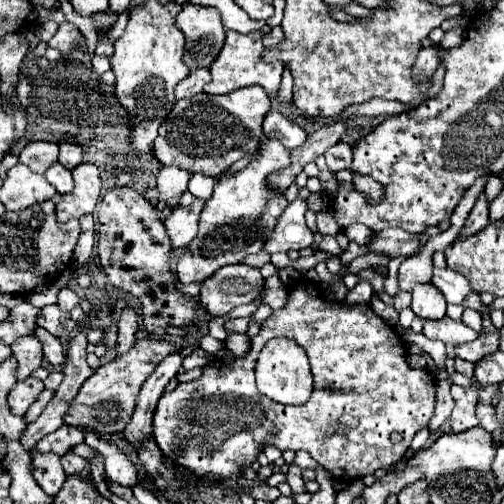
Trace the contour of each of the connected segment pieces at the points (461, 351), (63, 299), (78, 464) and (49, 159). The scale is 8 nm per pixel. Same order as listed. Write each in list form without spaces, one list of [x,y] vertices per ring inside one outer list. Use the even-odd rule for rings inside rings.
[[[498,334],[496,336],[480,336],[480,338],[476,338],[470,344],[460,344],[456,348],[456,356],[476,364],[484,356],[494,354],[494,350],[498,350]]]
[[[64,288],[58,296],[58,306],[64,310],[64,312],[70,312],[74,306],[78,304],[78,296],[74,292],[70,292],[70,288]]]
[[[66,452],[62,456],[62,466],[64,466],[64,472],[66,474],[80,474],[84,478],[90,478],[90,466],[84,458],[72,454],[72,452]]]
[[[28,142],[20,152],[18,160],[32,168],[36,174],[44,174],[58,160],[56,142]]]

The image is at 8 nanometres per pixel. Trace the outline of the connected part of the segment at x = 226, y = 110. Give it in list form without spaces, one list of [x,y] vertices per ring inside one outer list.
[[[246,86],[226,96],[210,96],[206,92],[200,92],[198,96],[176,100],[172,112],[166,116],[162,128],[158,130],[158,138],[154,142],[152,152],[162,166],[176,166],[188,170],[190,174],[200,172],[206,176],[218,176],[242,156],[258,150],[262,138],[262,120],[268,110],[270,110],[270,96],[262,86]]]

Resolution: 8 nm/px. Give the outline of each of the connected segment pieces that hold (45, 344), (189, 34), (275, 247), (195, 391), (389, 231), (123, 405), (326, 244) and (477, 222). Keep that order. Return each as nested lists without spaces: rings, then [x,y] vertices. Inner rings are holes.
[[[38,328],[38,332],[34,332],[34,336],[42,342],[42,350],[44,350],[46,360],[52,366],[60,368],[64,364],[64,360],[66,360],[66,354],[64,354],[64,348],[62,348],[60,340],[56,336],[52,336],[50,332],[46,332],[44,328]]]
[[[184,4],[182,12],[176,16],[176,26],[186,36],[182,60],[188,70],[208,68],[222,50],[226,38],[226,30],[218,12],[214,12],[214,8]]]
[[[296,198],[292,204],[288,204],[274,226],[274,234],[264,242],[264,252],[288,252],[316,245],[314,234],[308,230],[304,220],[306,210],[308,206],[302,198]]]
[[[298,280],[290,286],[288,290],[288,302],[286,306],[274,310],[268,320],[264,324],[260,324],[260,332],[258,336],[252,340],[252,348],[250,352],[244,356],[244,358],[236,358],[236,362],[232,366],[226,366],[226,364],[214,364],[216,368],[214,370],[206,370],[202,372],[202,376],[198,380],[192,380],[192,382],[180,382],[172,392],[164,392],[162,398],[158,400],[158,406],[156,406],[156,412],[154,412],[154,440],[158,444],[158,448],[162,450],[162,454],[166,458],[170,458],[172,462],[178,462],[180,466],[186,466],[190,468],[194,474],[198,476],[220,476],[220,478],[238,478],[238,468],[242,466],[248,466],[252,464],[256,458],[258,458],[258,450],[266,444],[272,444],[272,446],[278,446],[280,450],[306,450],[320,466],[324,466],[332,478],[338,478],[342,482],[350,482],[354,478],[362,478],[366,474],[374,474],[378,468],[386,468],[386,466],[392,466],[396,464],[398,460],[404,458],[404,454],[408,452],[410,448],[410,442],[414,438],[414,434],[422,428],[428,426],[432,414],[434,414],[434,404],[436,404],[436,378],[432,378],[432,374],[428,370],[416,370],[412,366],[408,366],[406,362],[406,344],[404,340],[400,338],[400,334],[394,332],[394,328],[390,324],[386,324],[380,316],[374,314],[374,310],[370,308],[370,304],[344,304],[344,302],[334,302],[334,300],[328,300],[326,296],[320,294],[320,290],[308,282],[308,280]],[[276,336],[286,336],[286,338],[292,338],[296,340],[308,354],[310,358],[310,366],[312,366],[312,374],[314,374],[314,392],[310,396],[310,400],[302,406],[284,406],[284,404],[278,404],[278,402],[272,402],[270,398],[262,396],[256,388],[256,382],[254,382],[254,366],[256,366],[256,360],[258,360],[258,354],[260,350],[264,348],[264,344],[270,340],[270,338],[276,338]],[[250,400],[254,400],[260,410],[262,410],[262,418],[250,418]],[[392,432],[398,432],[402,436],[402,442],[400,444],[392,444],[390,440],[390,434]]]
[[[386,228],[374,232],[374,240],[368,246],[370,252],[388,254],[388,256],[412,256],[420,248],[420,234],[406,232],[402,228]]]
[[[142,338],[136,340],[136,344],[122,356],[116,356],[114,360],[102,364],[86,384],[82,384],[82,392],[74,398],[74,404],[70,404],[70,412],[66,412],[66,424],[90,430],[96,436],[104,440],[112,440],[116,434],[122,434],[128,422],[132,420],[132,414],[136,410],[136,396],[146,382],[146,378],[154,372],[154,368],[170,354],[176,352],[176,346],[168,340],[154,340],[154,338]]]
[[[323,236],[319,244],[317,244],[317,247],[319,247],[321,252],[330,253],[336,256],[342,256],[342,252],[344,252],[336,242],[334,236]]]
[[[482,192],[480,198],[476,200],[476,204],[474,204],[474,208],[472,208],[472,212],[470,212],[470,216],[468,216],[464,228],[462,228],[462,232],[460,232],[460,238],[462,238],[462,236],[470,236],[472,232],[482,230],[482,228],[490,222],[488,208],[490,208],[490,202],[488,202],[486,194]]]

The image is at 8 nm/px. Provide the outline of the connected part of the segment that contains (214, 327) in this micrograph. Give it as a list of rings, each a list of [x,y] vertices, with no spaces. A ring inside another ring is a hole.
[[[216,317],[211,320],[208,325],[208,334],[218,340],[225,341],[227,334],[224,329],[224,323],[224,317]]]

